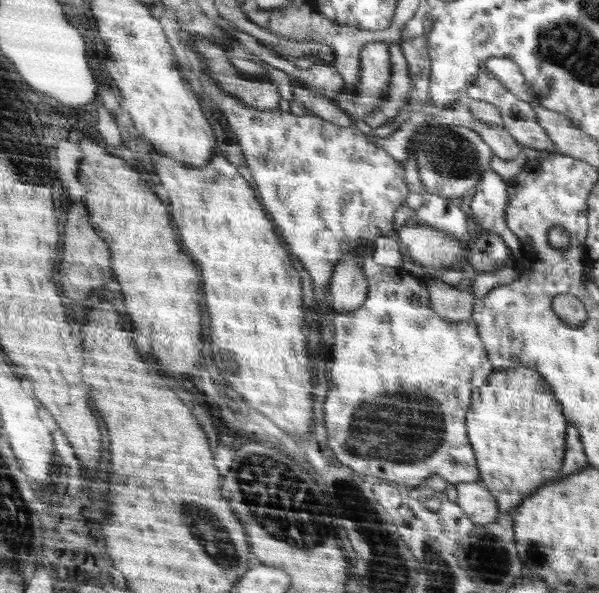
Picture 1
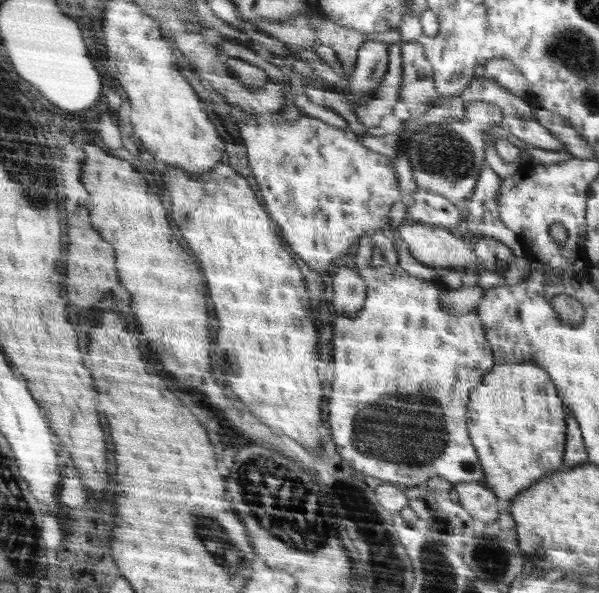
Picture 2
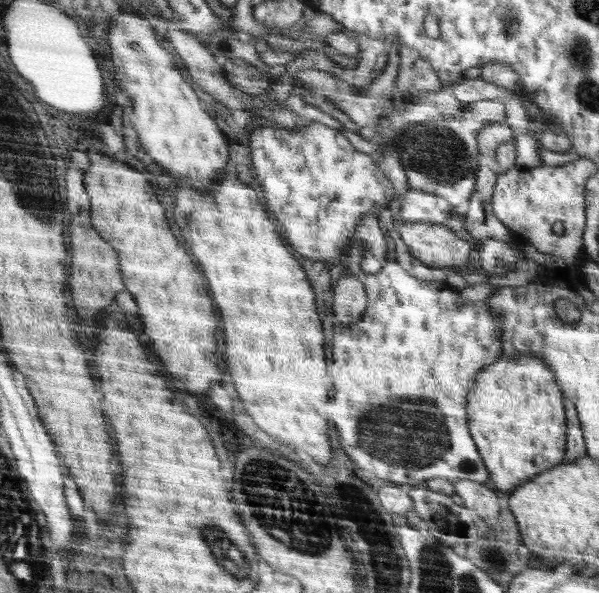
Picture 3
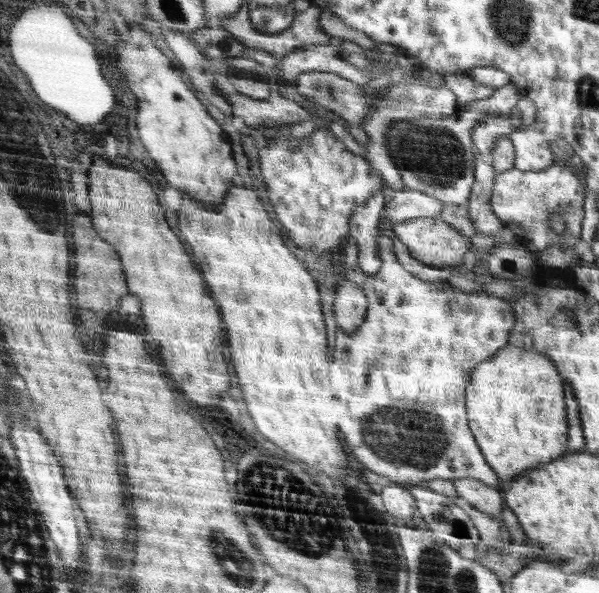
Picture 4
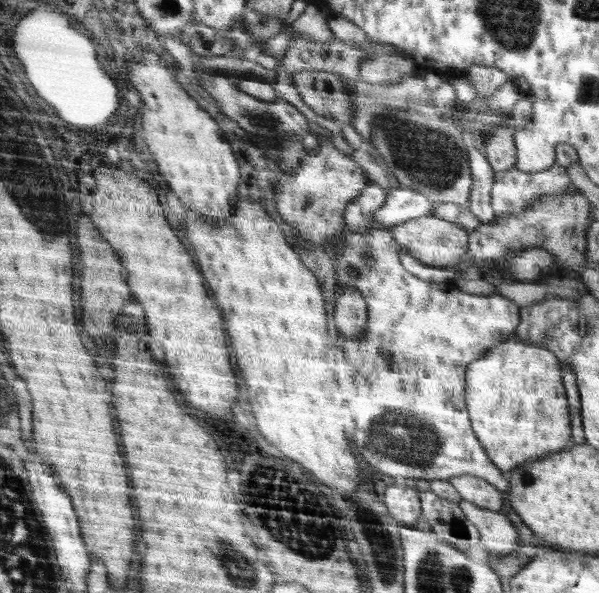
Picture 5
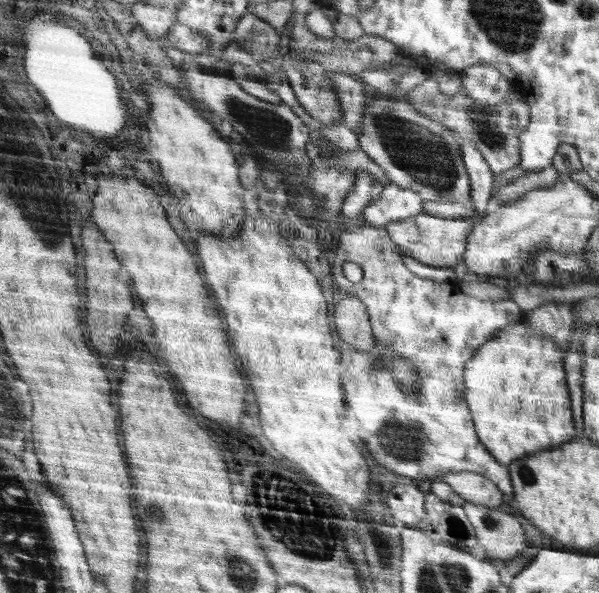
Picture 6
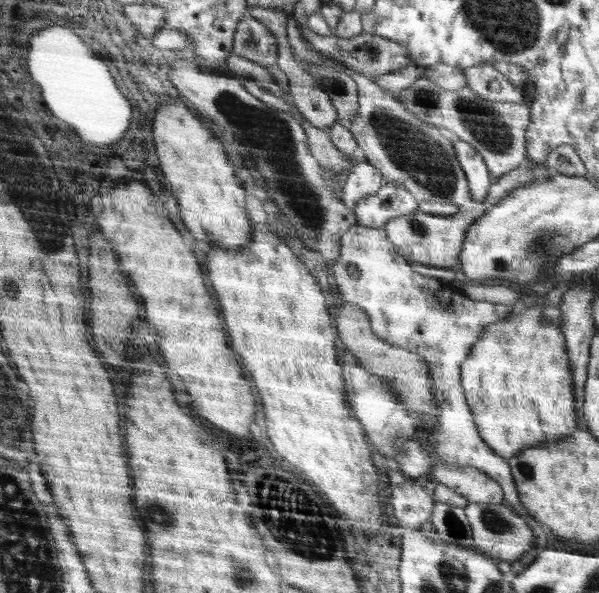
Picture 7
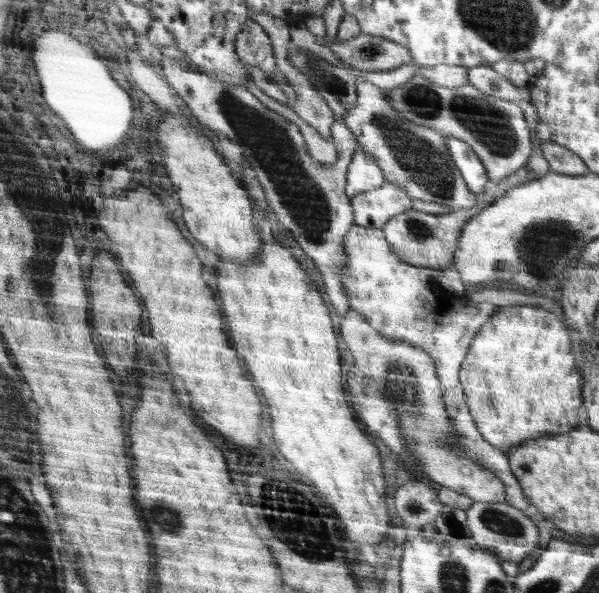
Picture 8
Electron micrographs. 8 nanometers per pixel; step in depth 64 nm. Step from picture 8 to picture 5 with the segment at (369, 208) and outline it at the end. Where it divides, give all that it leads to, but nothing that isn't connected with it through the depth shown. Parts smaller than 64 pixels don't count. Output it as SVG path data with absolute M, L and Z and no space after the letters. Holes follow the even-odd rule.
M397 184L386 193L384 204L373 213L373 220L377 227L390 228L422 216L430 216L433 206L434 201L424 193Z

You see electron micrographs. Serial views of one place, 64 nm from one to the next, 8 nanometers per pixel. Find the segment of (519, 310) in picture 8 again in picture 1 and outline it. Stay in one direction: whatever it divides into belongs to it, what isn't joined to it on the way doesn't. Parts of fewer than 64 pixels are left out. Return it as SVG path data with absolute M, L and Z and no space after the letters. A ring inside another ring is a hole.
M510 367L504 369L497 369L493 371L489 382L481 387L478 387L478 392L474 392L474 412L470 412L470 440L474 440L474 452L477 457L477 467L481 471L480 483L486 484L486 488L490 488L490 492L494 492L494 497L498 496L497 504L500 506L502 514L512 512L514 508L518 507L522 500L526 500L530 494L538 490L538 487L550 480L554 474L558 474L560 466L564 460L564 453L566 450L566 429L568 421L566 420L564 409L561 401L556 397L553 389L546 383L545 377L541 375L536 369L530 367Z

